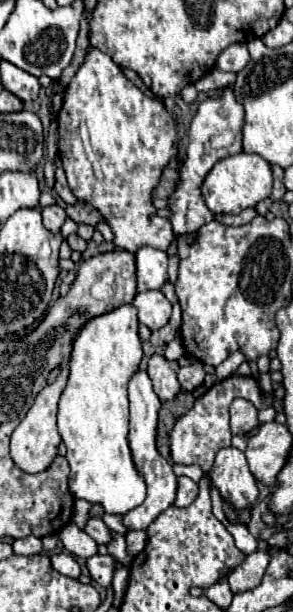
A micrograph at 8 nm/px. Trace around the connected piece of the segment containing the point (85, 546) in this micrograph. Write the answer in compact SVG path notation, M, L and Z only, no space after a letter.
M69 521L61 531L59 531L59 539L63 543L63 547L77 555L77 557L91 557L97 553L97 543L85 533L81 531L73 521Z

